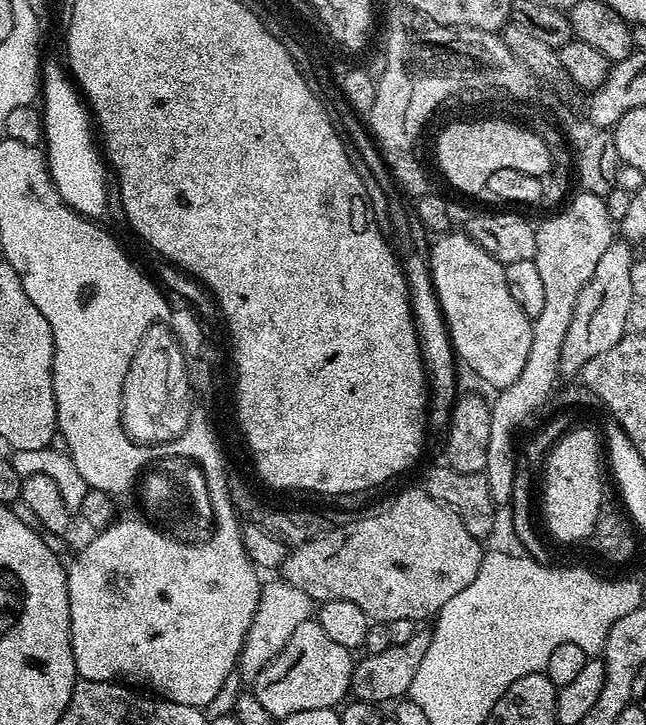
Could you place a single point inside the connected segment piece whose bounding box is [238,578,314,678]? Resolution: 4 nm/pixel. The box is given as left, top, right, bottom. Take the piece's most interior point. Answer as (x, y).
(281, 608)

